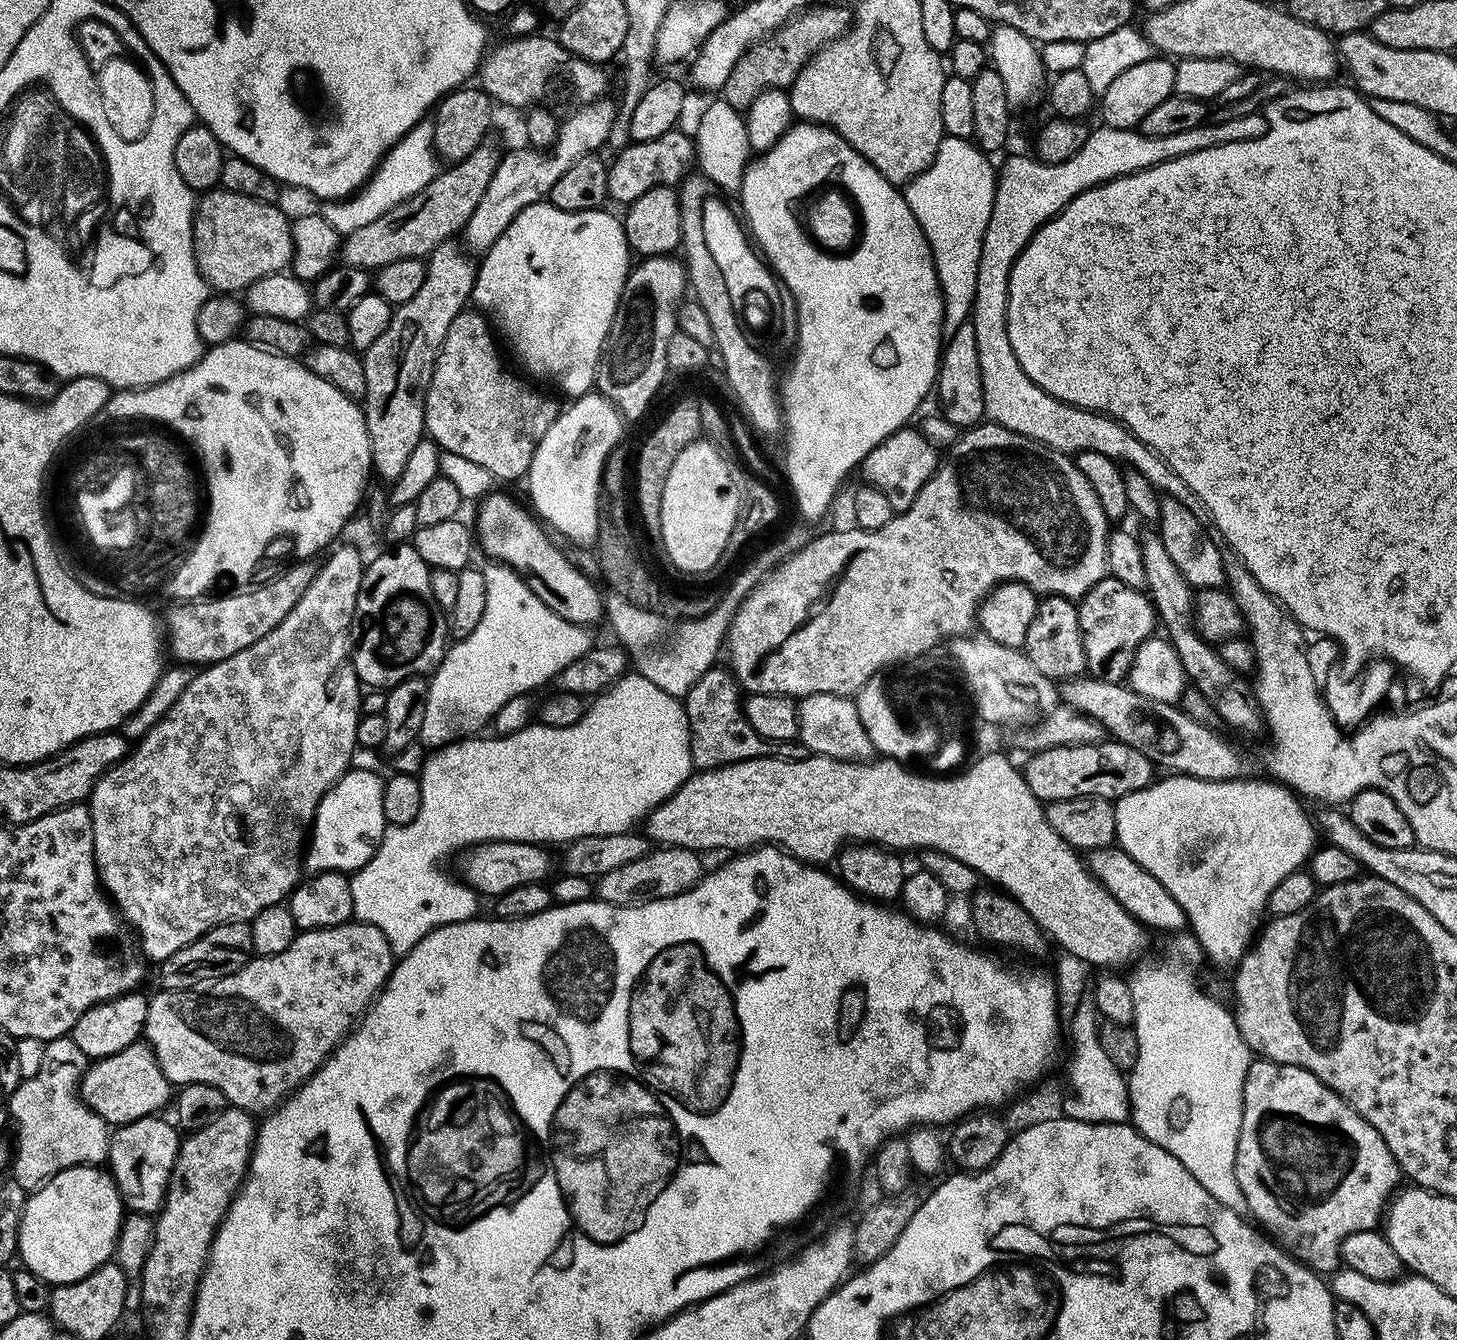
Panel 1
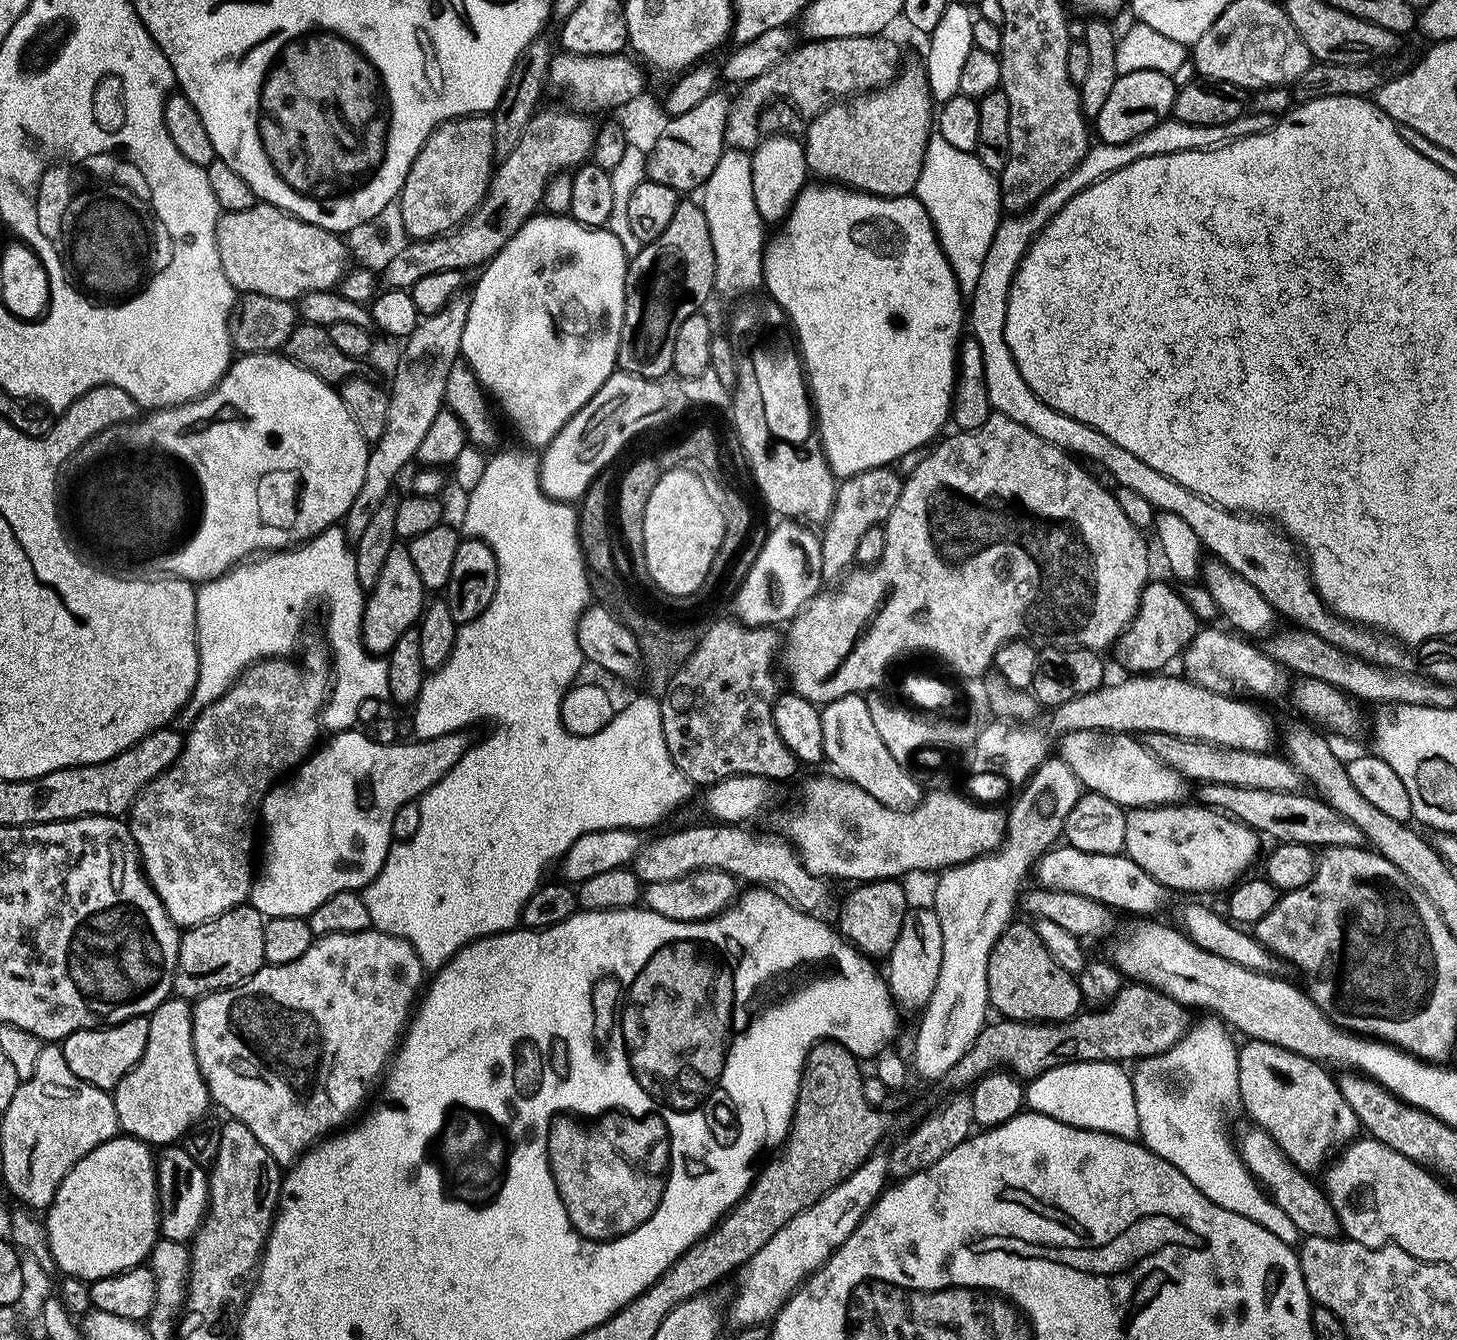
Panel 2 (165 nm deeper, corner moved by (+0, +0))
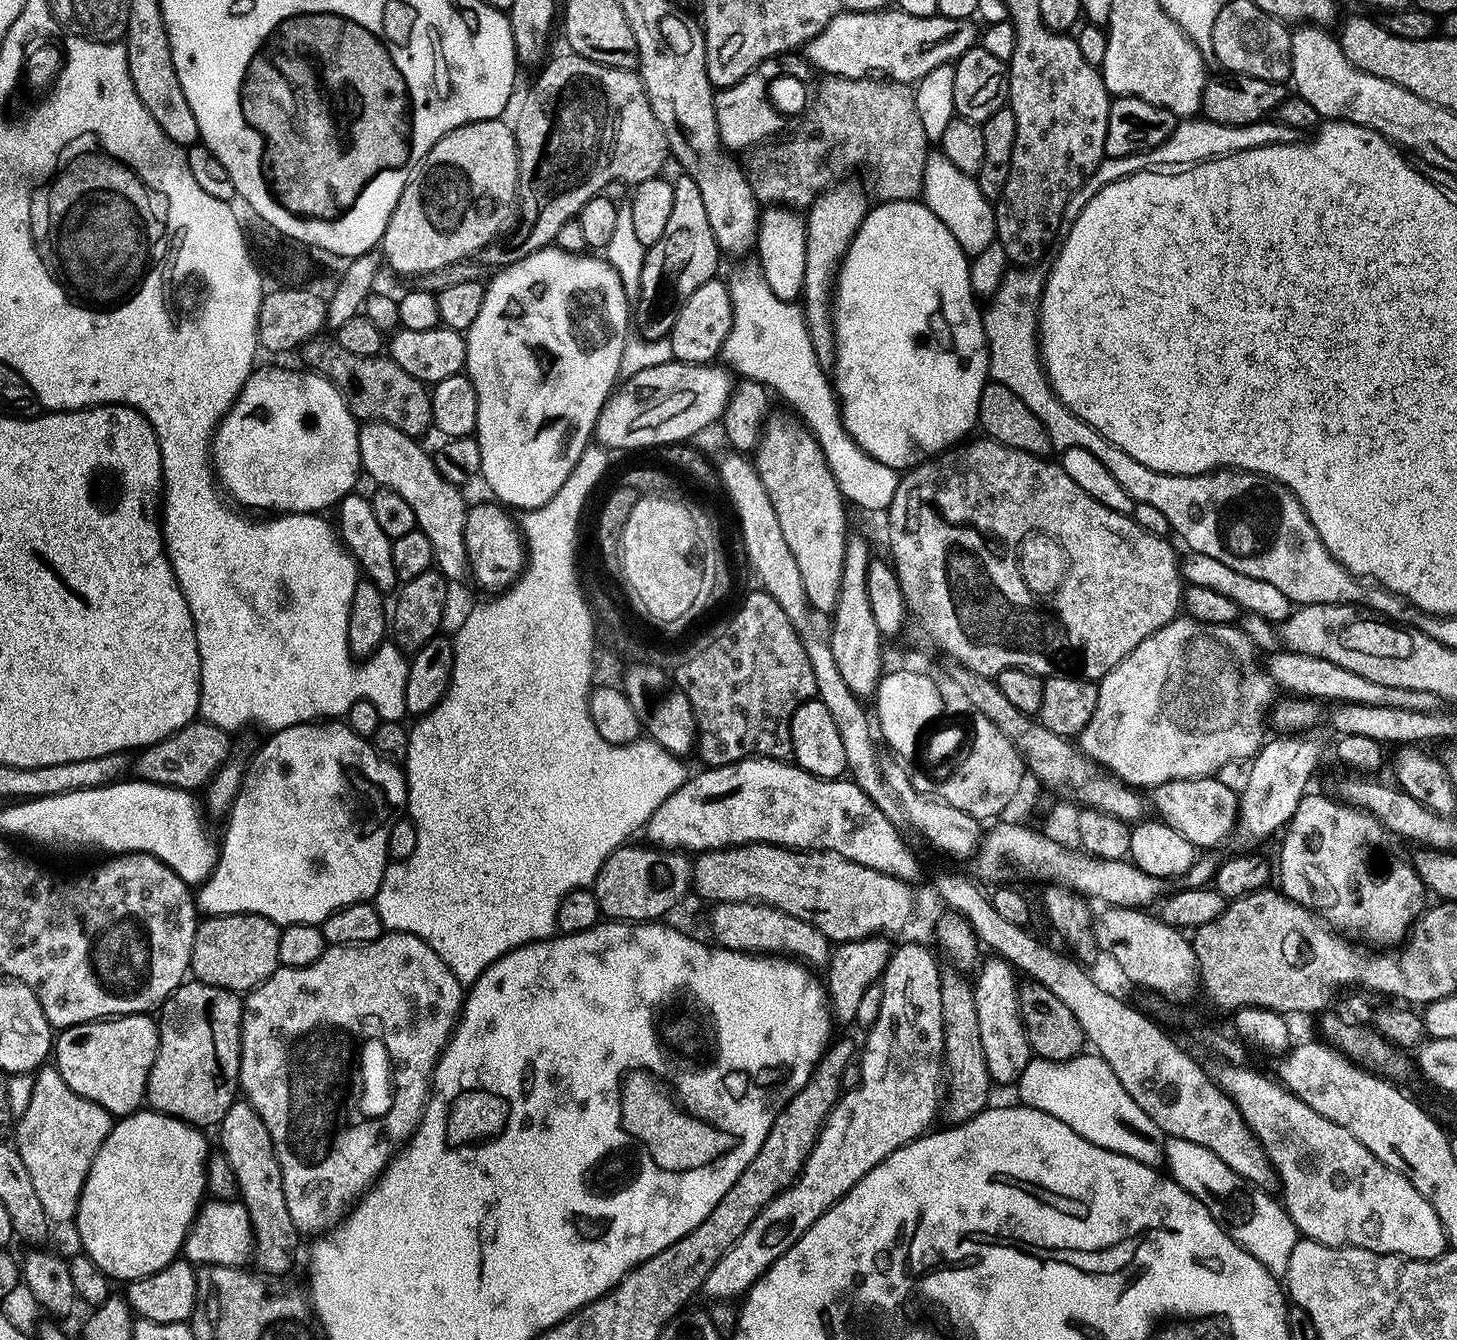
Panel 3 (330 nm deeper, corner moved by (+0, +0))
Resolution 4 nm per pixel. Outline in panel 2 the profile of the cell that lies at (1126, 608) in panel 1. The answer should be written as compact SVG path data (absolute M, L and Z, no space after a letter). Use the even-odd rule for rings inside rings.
M1153 579L1142 590L1136 617L1114 645L1116 660L1128 674L1156 674L1179 657L1195 638L1198 621L1187 601L1164 580Z

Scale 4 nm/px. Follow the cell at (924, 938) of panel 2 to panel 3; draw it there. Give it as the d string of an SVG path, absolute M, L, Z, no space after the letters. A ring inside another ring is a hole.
M904 944L901 946L901 948L897 947L895 951L893 951L892 957L888 959L888 965L886 966L886 970L884 971L884 975L882 977L881 1010L878 1012L877 1020L872 1024L871 1027L867 1029L866 1034L868 1034L868 1037L865 1038L864 1044L862 1040L862 1047L859 1049L858 1052L858 1064L860 1062L860 1081L858 1081L857 1084L854 1085L853 1088L850 1089L849 1092L846 1093L845 1096L842 1097L840 1101L837 1099L835 1103L833 1103L832 1110L831 1112L828 1113L827 1118L824 1119L824 1125L822 1125L822 1127L820 1128L820 1133L818 1134L818 1138L814 1142L814 1146L810 1150L810 1154L808 1155L808 1157L804 1159L804 1167L800 1169L799 1176L797 1176L796 1179L793 1180L790 1187L780 1191L780 1193L777 1194L776 1197L773 1200L771 1200L771 1202L769 1202L769 1204L766 1207L764 1207L764 1209L762 1209L761 1212L758 1213L755 1218L752 1219L752 1225L748 1227L748 1229L746 1229L742 1233L742 1235L736 1241L734 1241L733 1244L731 1244L731 1246L728 1248L728 1251L725 1252L724 1257L720 1259L718 1263L712 1267L712 1269L710 1270L710 1274L706 1277L702 1285L703 1295L706 1294L708 1296L713 1296L711 1299L716 1302L728 1302L731 1301L733 1298L736 1298L732 1296L737 1296L737 1298L743 1297L745 1293L747 1293L748 1289L751 1288L754 1281L756 1281L756 1279L758 1279L758 1277L760 1277L761 1274L765 1270L767 1270L767 1268L770 1267L770 1265L772 1265L775 1262L775 1260L778 1259L779 1256L781 1256L782 1254L786 1254L786 1250L790 1250L790 1246L794 1246L794 1242L798 1242L798 1238L802 1238L802 1234L805 1232L805 1230L807 1230L807 1228L809 1228L817 1220L817 1218L823 1214L823 1212L827 1208L833 1208L833 1206L835 1206L836 1203L838 1203L838 1201L840 1201L840 1199L843 1196L845 1196L845 1194L847 1194L847 1192L850 1191L851 1188L853 1188L853 1186L856 1185L856 1183L858 1183L859 1180L861 1180L864 1177L864 1175L866 1175L870 1170L874 1170L874 1166L878 1166L883 1160L885 1160L885 1158L888 1157L888 1155L891 1154L891 1152L893 1152L894 1150L898 1150L900 1147L903 1146L903 1144L909 1144L910 1141L917 1140L919 1136L925 1135L925 1133L927 1133L929 1129L933 1127L932 1119L934 1119L935 1116L937 1119L938 1113L941 1111L942 1108L942 1085L945 1083L946 1080L946 1073L944 1070L944 1019L942 1018L942 986L940 985L941 971L942 971L941 965L940 966L936 965L935 956L932 954L931 950L928 949L927 946L924 944Z

